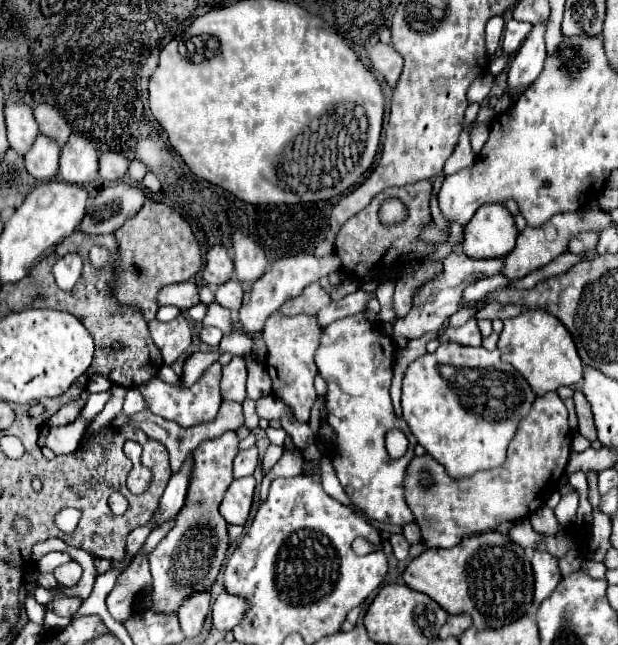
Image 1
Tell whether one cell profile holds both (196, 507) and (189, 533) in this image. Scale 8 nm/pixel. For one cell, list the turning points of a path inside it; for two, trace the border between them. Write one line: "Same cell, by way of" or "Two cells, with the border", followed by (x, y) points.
Same cell, by way of (200, 522)

